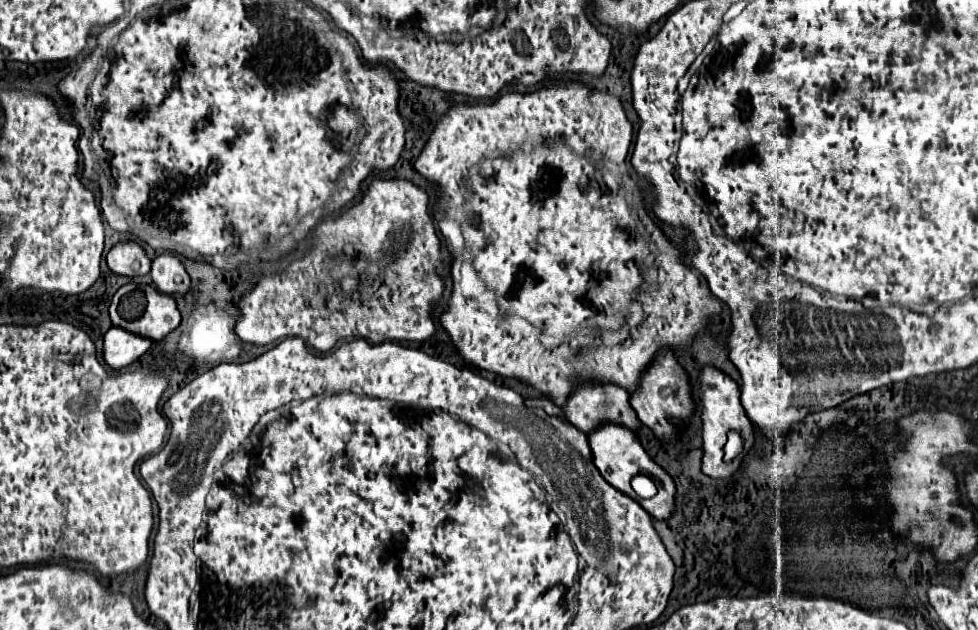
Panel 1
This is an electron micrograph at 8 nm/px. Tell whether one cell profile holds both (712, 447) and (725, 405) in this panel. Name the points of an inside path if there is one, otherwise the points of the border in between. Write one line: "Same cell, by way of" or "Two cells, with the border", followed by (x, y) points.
Same cell, by way of (711, 447), (717, 414)

